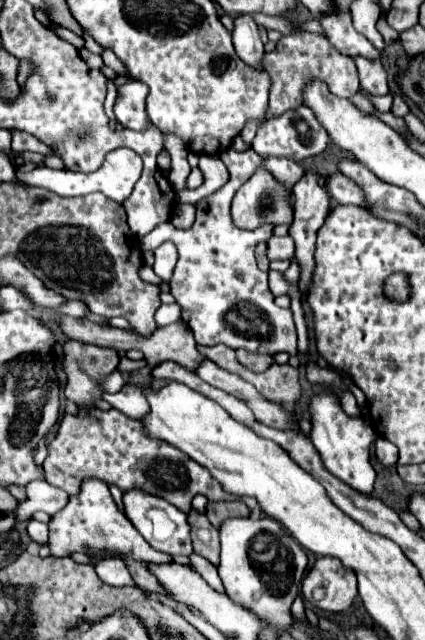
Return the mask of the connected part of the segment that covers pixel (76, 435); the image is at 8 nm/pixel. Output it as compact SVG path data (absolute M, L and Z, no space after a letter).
M78 406L76 414L66 412L60 420L56 436L46 442L46 448L46 480L52 486L62 488L68 496L80 494L84 478L98 478L108 486L118 486L122 492L136 488L164 498L184 514L192 510L192 498L196 494L204 494L210 502L240 500L250 510L256 508L254 498L236 498L220 490L220 484L198 462L192 462L192 458L188 458L182 450L166 442L146 438L144 432L140 432L140 422L128 418L116 408L100 410L96 406Z

